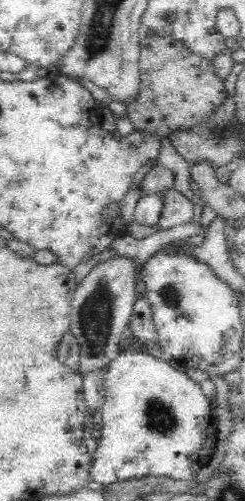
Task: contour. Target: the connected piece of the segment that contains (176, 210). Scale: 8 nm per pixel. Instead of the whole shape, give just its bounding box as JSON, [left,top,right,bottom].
[153,187,193,230]

